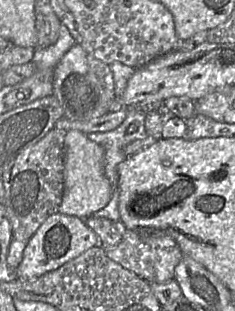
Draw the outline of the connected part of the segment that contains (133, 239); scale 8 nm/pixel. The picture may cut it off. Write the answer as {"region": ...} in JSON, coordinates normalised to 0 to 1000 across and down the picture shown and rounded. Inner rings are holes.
{"region":[[[540,736],[494,788],[443,801],[455,826],[634,913],[706,910],[736,897],[745,862],[779,823],[740,765],[672,743]]]}

